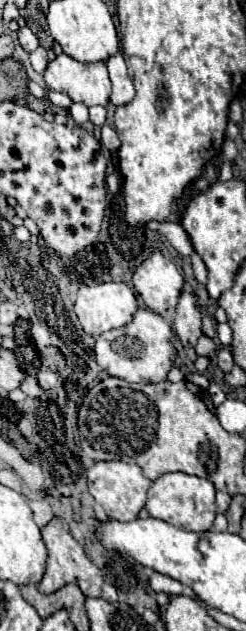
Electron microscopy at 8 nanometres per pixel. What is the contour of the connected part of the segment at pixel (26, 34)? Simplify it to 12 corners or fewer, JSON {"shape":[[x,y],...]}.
{"shape":[[29,28],[19,30],[19,44],[27,53],[40,45]]}

